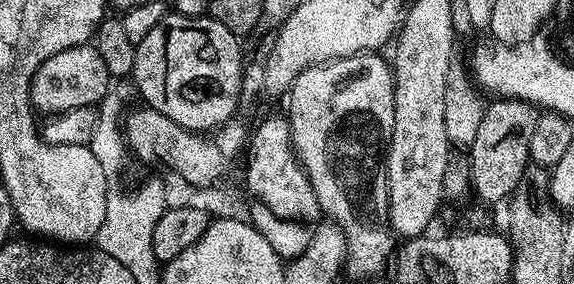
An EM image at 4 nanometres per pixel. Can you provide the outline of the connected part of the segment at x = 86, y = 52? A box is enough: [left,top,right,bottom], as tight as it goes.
[30,44,109,115]

